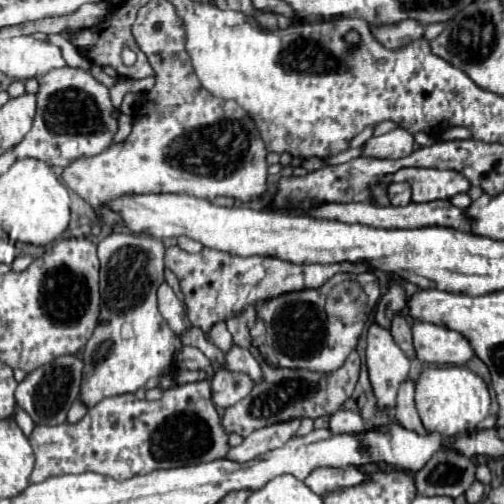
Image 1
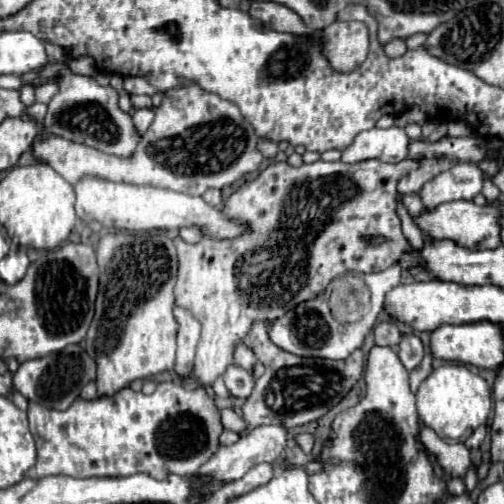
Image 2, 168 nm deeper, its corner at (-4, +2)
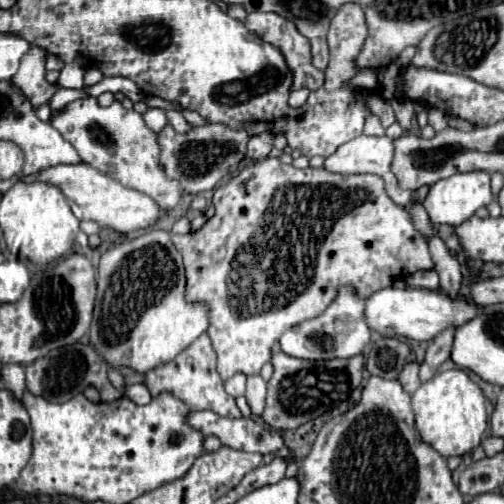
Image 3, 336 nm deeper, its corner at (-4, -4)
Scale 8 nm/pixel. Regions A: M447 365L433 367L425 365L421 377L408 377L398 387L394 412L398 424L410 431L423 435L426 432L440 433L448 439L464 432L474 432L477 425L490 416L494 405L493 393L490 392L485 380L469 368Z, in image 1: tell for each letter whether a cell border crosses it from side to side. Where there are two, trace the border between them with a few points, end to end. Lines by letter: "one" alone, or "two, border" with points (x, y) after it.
A: two, border (416, 379), (413, 394), (414, 407), (422, 425), (427, 431)

